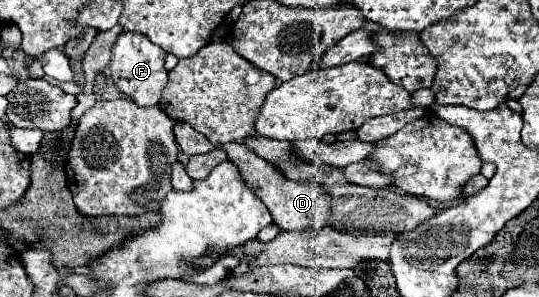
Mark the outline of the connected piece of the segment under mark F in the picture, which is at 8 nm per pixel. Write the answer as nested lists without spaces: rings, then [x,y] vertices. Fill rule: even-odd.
[[[123,31],[117,37],[113,45],[113,57],[109,61],[109,69],[111,69],[111,79],[117,85],[117,89],[123,95],[131,97],[131,101],[135,101],[139,107],[157,105],[159,95],[169,81],[169,75],[165,69],[165,51],[141,33]]]

